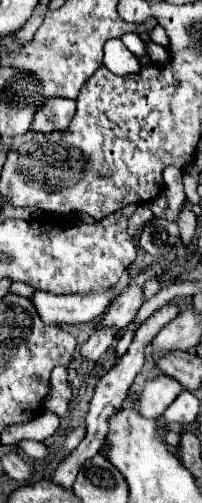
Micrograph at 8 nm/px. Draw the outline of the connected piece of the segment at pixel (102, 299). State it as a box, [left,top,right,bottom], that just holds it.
[33,287,121,325]

